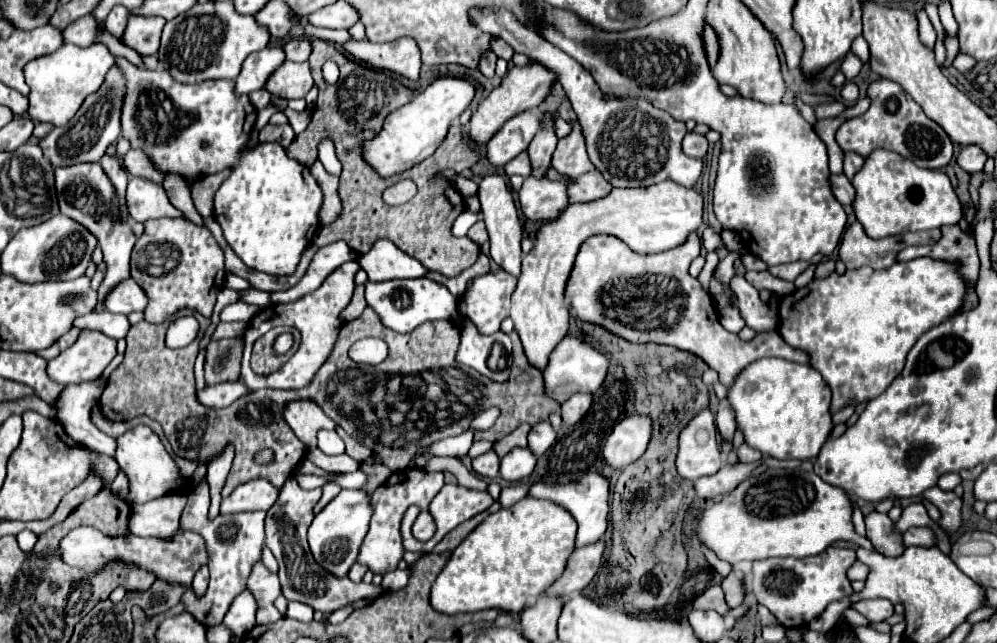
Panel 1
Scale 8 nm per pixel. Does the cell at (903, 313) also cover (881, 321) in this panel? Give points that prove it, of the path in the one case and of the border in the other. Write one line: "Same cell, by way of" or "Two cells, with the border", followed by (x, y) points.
Same cell, by way of (902, 308)

